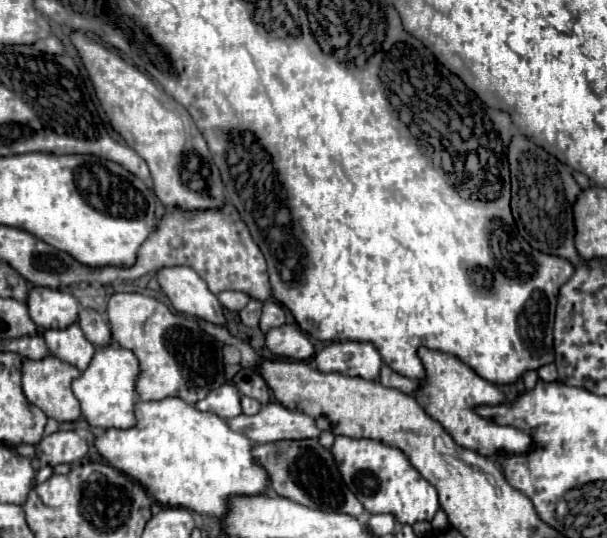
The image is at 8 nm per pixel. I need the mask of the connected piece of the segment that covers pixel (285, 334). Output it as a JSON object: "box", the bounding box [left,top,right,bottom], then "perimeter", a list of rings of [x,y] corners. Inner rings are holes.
{"box":[266,325,316,361],"perimeter":[[[282,325],[266,333],[266,345],[274,355],[288,357],[294,361],[310,359],[316,349],[310,339],[296,325]]]}

